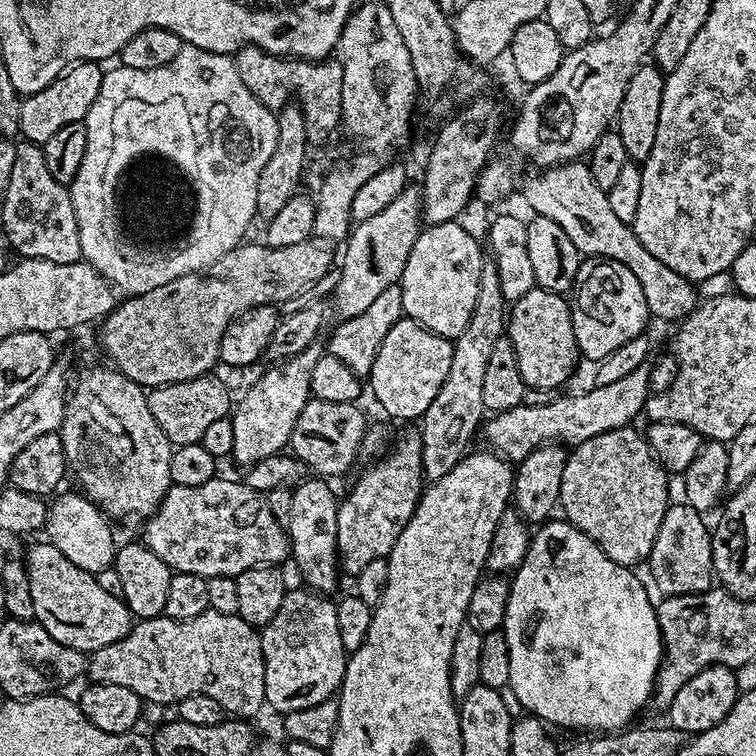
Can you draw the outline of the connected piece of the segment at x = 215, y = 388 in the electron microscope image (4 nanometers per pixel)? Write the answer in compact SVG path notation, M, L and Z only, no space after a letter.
M211 374L177 384L164 384L161 388L151 389L147 398L154 422L162 426L162 434L166 434L174 446L199 444L209 426L225 419L234 408L234 396Z

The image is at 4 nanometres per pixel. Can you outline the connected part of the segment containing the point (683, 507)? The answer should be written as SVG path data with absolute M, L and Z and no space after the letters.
M687 502L669 503L662 526L658 526L658 538L654 538L654 550L650 550L646 561L646 569L661 597L698 594L714 587L712 532L704 519L701 512Z

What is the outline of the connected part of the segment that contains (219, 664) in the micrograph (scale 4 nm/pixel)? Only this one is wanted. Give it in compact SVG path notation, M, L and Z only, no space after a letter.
M207 610L192 617L189 620L172 620L166 615L155 616L149 620L142 620L133 623L132 628L118 642L110 642L110 646L102 646L96 652L91 653L86 660L86 676L93 684L109 684L110 686L127 686L134 690L141 700L149 705L174 706L182 698L190 698L190 694L207 694L210 698L215 698L218 703L224 707L225 713L232 718L252 718L260 712L260 707L265 707L266 701L266 666L264 665L264 655L262 654L262 642L260 641L260 632L255 627L247 624L237 614L218 614Z

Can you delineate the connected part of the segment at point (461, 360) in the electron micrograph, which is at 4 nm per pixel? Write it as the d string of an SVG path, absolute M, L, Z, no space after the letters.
M488 258L480 271L478 298L474 302L470 322L466 322L462 334L455 337L450 368L444 375L438 394L434 394L434 402L430 402L418 424L418 447L425 481L431 482L442 478L442 474L450 474L450 470L454 470L454 466L458 466L460 459L468 455L473 447L472 435L475 432L477 435L486 416L482 402L482 381L486 378L486 366L490 362L490 354L494 354L505 332L506 301L498 282L496 264Z

